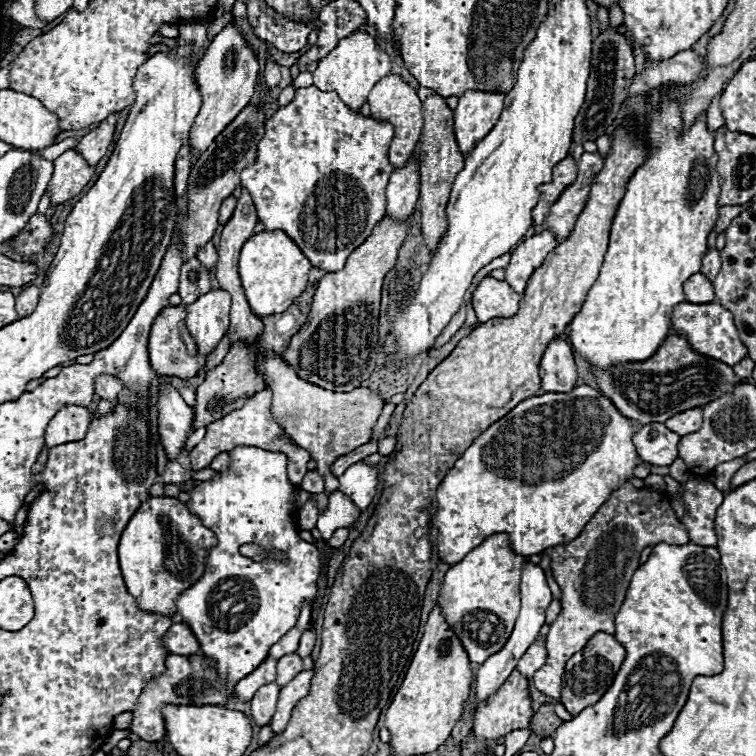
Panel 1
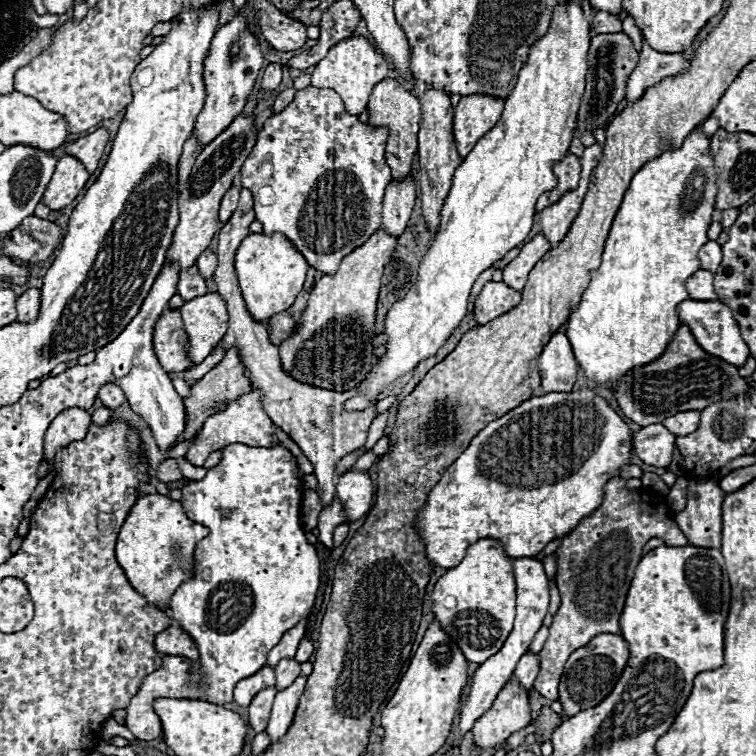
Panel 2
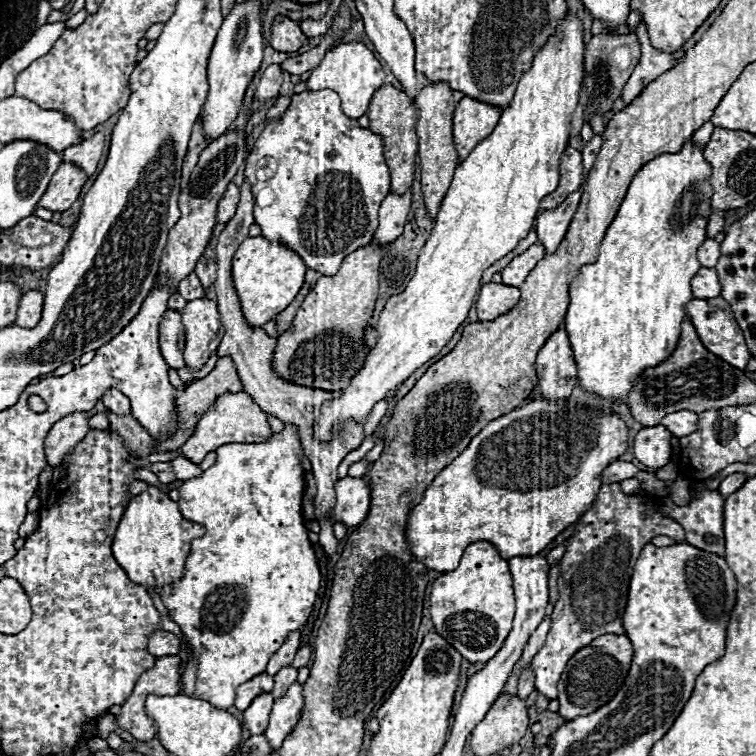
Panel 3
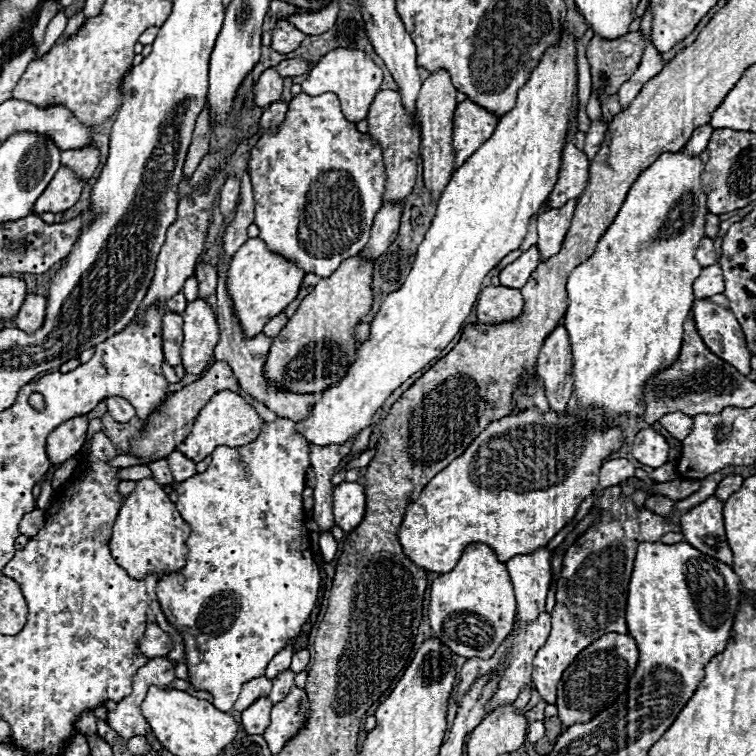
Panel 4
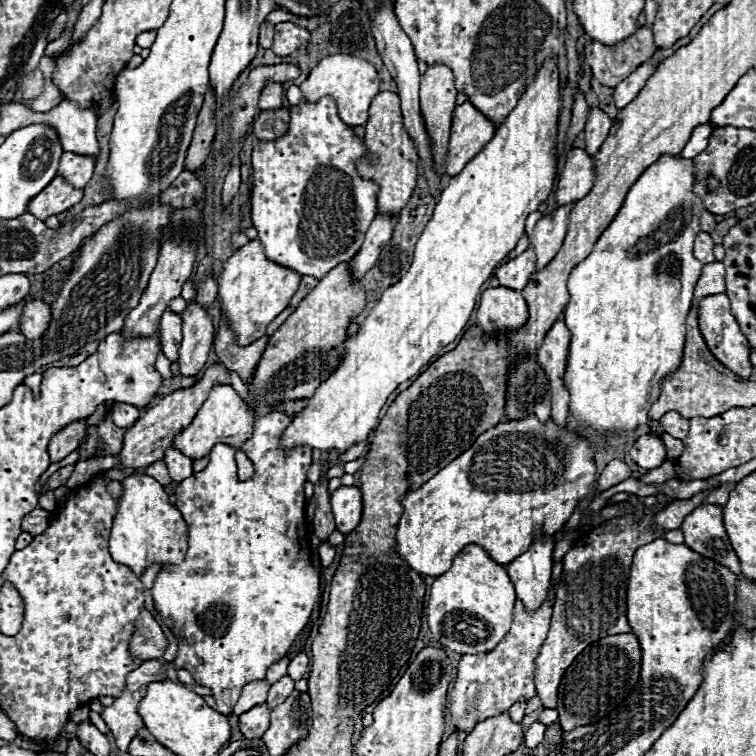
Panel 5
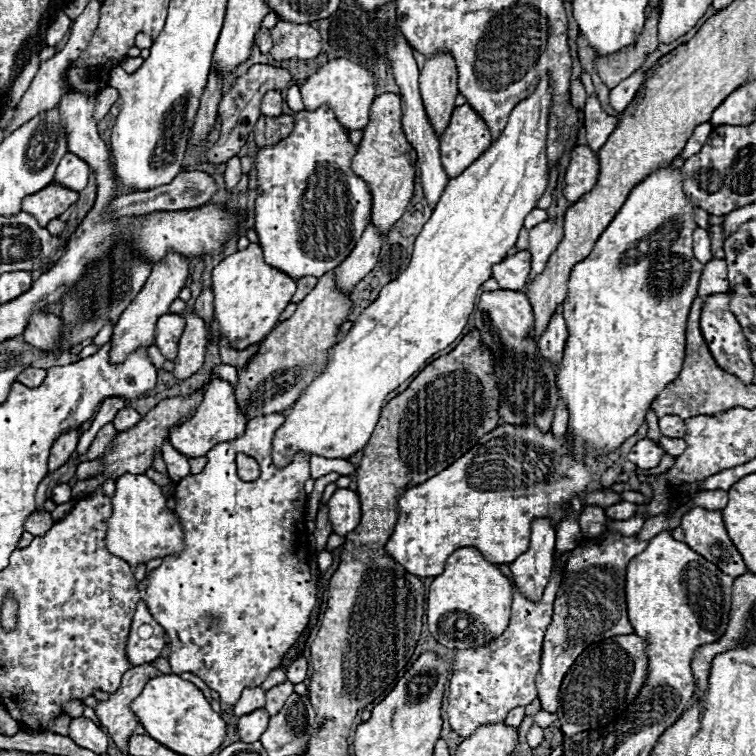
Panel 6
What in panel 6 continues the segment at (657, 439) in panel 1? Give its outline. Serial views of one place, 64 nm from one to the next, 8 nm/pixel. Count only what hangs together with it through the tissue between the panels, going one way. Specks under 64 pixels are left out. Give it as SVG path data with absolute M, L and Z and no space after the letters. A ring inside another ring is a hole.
M638 440L636 446L628 452L628 460L634 462L640 470L650 470L650 468L656 468L662 460L666 452L654 442L654 440Z

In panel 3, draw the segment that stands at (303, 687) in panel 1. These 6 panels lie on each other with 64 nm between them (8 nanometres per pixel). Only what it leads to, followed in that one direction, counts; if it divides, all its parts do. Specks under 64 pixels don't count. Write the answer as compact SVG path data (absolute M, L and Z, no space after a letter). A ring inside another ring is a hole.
M294 682L282 698L274 700L274 706L270 712L270 722L264 732L264 736L268 738L272 748L278 748L284 742L284 738L292 732L292 728L298 722L302 704L304 704L304 698L302 698L300 682Z

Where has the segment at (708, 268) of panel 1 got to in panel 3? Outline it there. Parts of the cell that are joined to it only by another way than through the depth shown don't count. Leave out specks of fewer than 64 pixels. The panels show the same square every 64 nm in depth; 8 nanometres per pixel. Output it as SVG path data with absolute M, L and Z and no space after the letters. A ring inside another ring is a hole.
M706 238L706 242L698 248L698 260L704 268L714 268L720 260L720 244L712 238Z

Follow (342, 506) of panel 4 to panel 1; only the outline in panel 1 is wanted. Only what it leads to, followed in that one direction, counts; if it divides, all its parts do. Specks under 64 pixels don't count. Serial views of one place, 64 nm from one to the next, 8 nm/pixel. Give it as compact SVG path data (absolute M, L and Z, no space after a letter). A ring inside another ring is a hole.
M366 462L352 464L340 478L340 492L344 492L360 510L366 510L376 496L378 468Z

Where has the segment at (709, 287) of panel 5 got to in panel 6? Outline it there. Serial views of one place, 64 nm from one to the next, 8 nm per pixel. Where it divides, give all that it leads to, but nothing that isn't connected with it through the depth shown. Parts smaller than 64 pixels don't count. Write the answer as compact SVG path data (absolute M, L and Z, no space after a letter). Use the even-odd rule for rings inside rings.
M710 260L704 266L700 286L698 286L698 296L710 296L710 294L724 294L728 292L728 280L726 280L726 262L724 260Z

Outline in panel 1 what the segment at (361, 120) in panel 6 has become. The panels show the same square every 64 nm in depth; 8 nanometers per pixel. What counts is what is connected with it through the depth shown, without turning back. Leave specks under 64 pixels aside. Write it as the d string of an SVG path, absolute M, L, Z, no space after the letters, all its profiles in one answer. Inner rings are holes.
M358 30L352 36L340 40L340 44L318 62L318 68L314 72L314 86L324 92L336 92L350 110L360 110L372 86L380 78L384 78L390 72L390 68L390 56L376 44L376 40L368 32Z

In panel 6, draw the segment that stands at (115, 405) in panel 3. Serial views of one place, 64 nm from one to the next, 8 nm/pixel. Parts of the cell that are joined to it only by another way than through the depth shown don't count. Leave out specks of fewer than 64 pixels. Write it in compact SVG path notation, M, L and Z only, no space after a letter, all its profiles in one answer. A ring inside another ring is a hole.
M122 408L118 414L116 414L116 418L112 420L114 422L114 426L116 426L116 430L120 430L120 432L126 432L128 428L132 428L132 426L136 426L138 422L140 422L140 414L134 410L134 408Z

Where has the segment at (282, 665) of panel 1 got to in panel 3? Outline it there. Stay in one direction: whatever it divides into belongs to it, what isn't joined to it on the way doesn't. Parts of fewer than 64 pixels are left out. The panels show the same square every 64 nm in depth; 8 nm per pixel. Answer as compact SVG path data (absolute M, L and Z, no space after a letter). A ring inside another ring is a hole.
M284 666L284 668L280 668L280 672L274 676L272 696L274 696L274 698L284 696L284 692L288 690L288 686L292 686L292 684L296 682L296 676L298 676L298 668L294 668L294 666Z

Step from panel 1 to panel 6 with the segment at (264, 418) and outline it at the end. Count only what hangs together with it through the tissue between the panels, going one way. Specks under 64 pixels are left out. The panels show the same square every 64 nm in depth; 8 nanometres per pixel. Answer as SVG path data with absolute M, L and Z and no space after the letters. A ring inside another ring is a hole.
M212 378L206 386L206 392L204 392L204 400L200 402L200 406L196 408L194 416L188 418L184 424L176 426L172 432L170 432L170 444L190 456L190 458L198 458L198 456L206 456L206 452L220 444L220 442L230 442L230 440L236 440L240 438L244 432L246 432L246 424L248 424L248 418L244 416L244 412L238 408L236 404L236 398L234 398L234 388L232 384L220 380L220 378Z

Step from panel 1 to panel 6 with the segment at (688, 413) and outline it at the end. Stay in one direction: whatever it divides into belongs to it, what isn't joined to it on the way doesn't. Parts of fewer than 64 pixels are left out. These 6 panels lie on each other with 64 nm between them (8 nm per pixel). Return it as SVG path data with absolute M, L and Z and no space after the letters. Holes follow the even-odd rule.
M666 414L658 420L660 424L660 432L664 436L670 436L670 438L684 438L686 434L686 426L684 426L684 420L674 416L674 414Z

